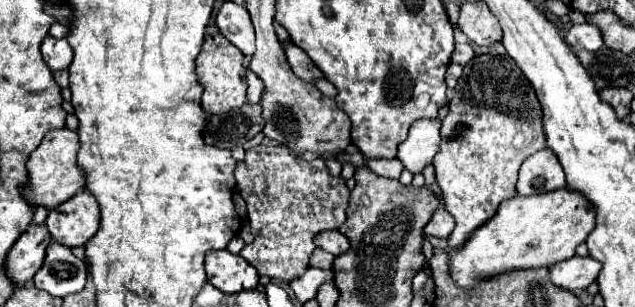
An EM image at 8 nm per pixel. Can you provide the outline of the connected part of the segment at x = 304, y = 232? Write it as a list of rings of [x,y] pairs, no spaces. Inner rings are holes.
[[[254,146],[246,150],[242,162],[236,164],[236,190],[246,200],[250,232],[254,242],[244,246],[240,256],[244,256],[260,276],[278,278],[290,284],[294,278],[300,278],[310,268],[310,256],[316,250],[316,236],[324,230],[338,230],[346,222],[346,208],[350,202],[350,188],[342,176],[332,176],[328,166],[322,160],[306,162],[294,156],[286,146]]]

